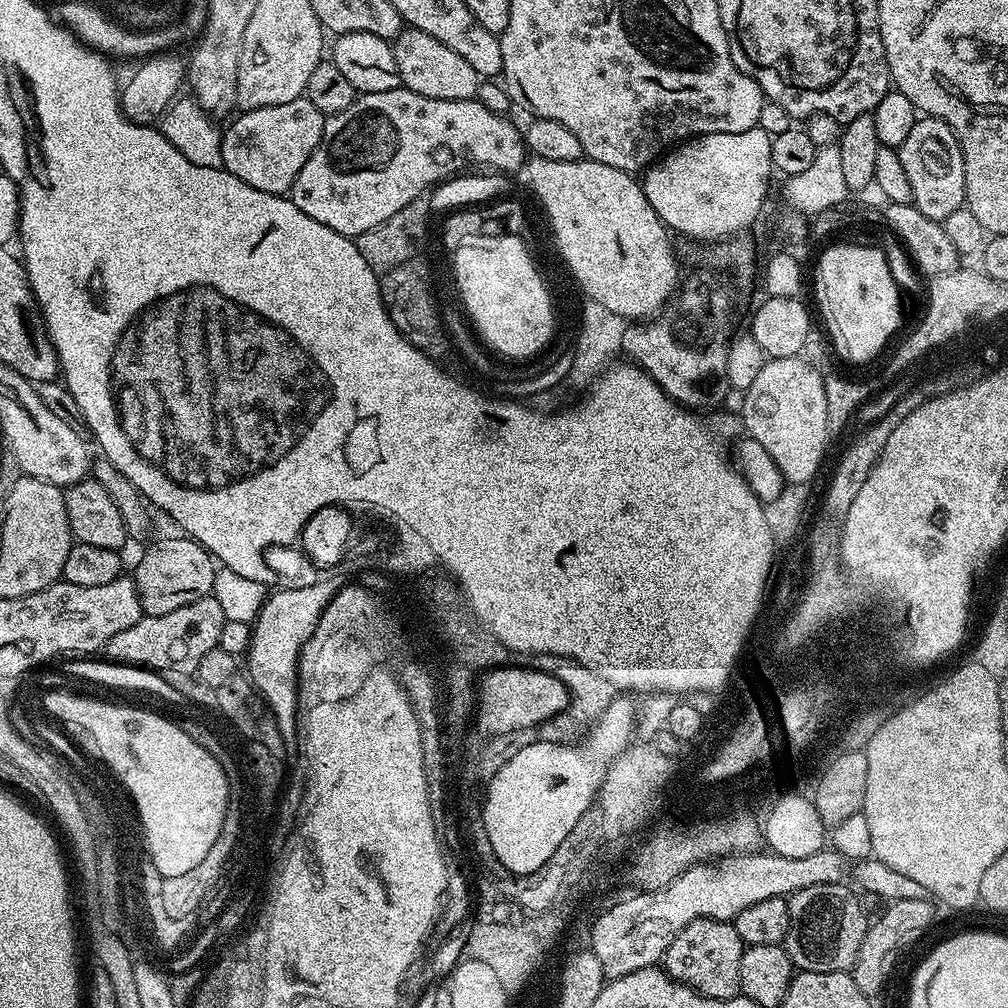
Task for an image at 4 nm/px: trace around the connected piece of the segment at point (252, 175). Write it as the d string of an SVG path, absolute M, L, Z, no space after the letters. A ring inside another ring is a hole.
M307 98L278 106L249 108L239 114L241 116L222 132L222 166L242 178L242 182L254 186L254 190L287 193L294 178L298 178L298 170L306 166L306 158L310 158L320 144L326 117Z

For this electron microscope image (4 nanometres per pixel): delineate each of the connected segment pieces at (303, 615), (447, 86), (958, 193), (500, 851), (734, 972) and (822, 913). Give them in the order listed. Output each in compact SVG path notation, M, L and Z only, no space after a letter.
M337 581L317 582L314 586L301 589L281 587L279 591L273 591L267 597L252 624L252 641L246 653L246 676L272 712L285 751L294 754L302 748L302 740L298 735L298 716L296 720L296 707L302 704L297 692L300 651L318 626L321 614L336 596L338 584Z
M405 27L395 40L391 41L394 50L394 62L398 62L398 74L403 87L414 94L439 100L475 100L476 91L482 78L459 54L454 54L450 46L442 46L438 38L430 38L417 28Z
M917 119L914 130L898 149L906 178L910 178L912 203L931 220L944 221L954 210L965 207L964 202L964 155L958 138L951 126L941 120Z
M624 694L613 698L603 715L597 717L575 746L539 741L536 745L520 750L491 776L482 796L484 828L489 836L488 844L493 847L493 854L499 867L505 868L505 873L524 876L528 872L538 870L577 825L578 818L595 805L597 792L603 785L610 764L627 751L634 740L637 705L628 700L631 699Z
M698 918L690 922L674 942L670 942L662 967L672 979L706 998L734 998L741 995L740 972L745 947L744 940L738 938L733 921Z
M847 883L806 886L806 890L787 897L790 926L783 945L799 971L848 972L851 969L870 920L860 905L860 896L848 887Z

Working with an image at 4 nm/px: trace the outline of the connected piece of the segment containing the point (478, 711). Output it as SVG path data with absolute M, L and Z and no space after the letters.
M501 666L485 671L475 685L474 720L482 728L497 731L498 735L526 730L565 712L571 702L568 689L553 671L536 668L508 668Z

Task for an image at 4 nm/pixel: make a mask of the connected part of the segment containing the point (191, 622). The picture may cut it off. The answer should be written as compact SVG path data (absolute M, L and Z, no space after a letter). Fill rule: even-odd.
M203 596L190 606L178 606L170 614L161 616L141 615L134 626L121 630L104 643L103 655L118 664L135 665L159 674L177 672L191 677L198 670L198 662L210 650L218 647L225 618L222 607L214 596Z

